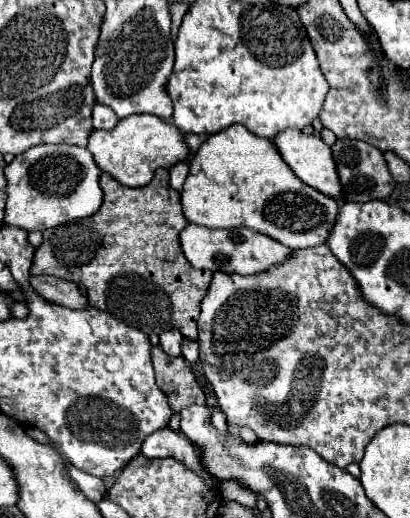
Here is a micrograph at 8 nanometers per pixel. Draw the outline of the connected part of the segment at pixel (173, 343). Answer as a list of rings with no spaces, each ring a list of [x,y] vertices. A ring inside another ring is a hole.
[[[179,330],[161,332],[159,340],[161,340],[161,342],[159,342],[161,348],[163,348],[169,356],[181,356],[181,340],[183,340],[183,336],[181,336]]]

